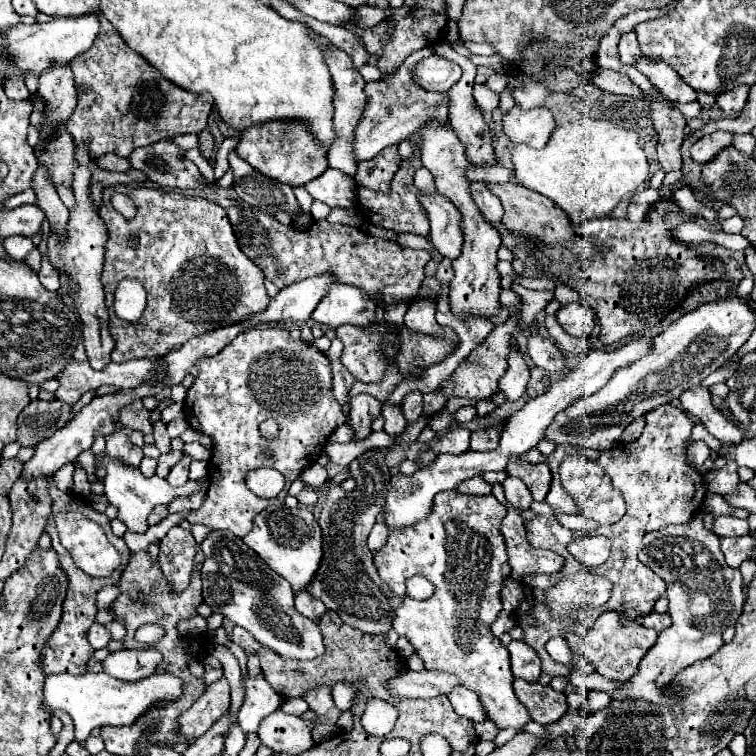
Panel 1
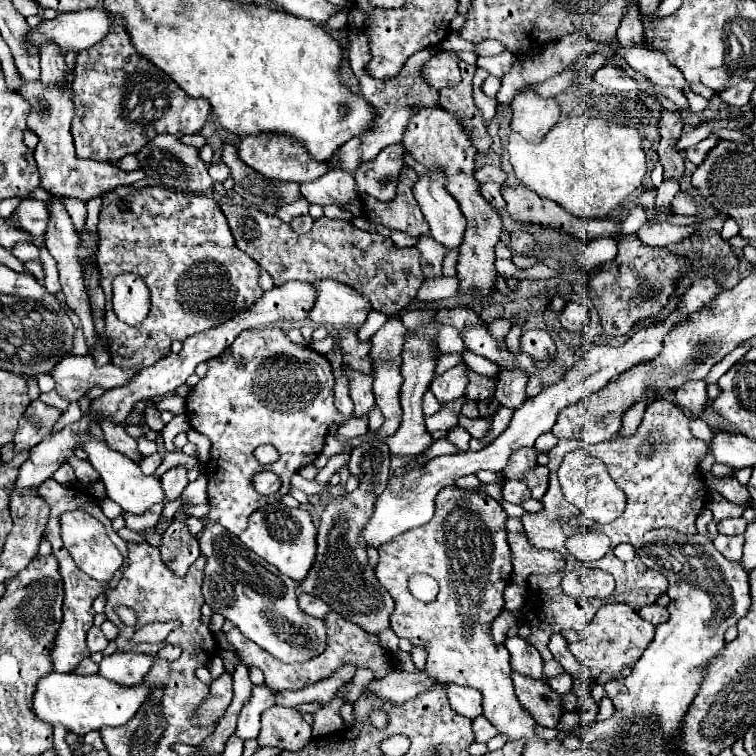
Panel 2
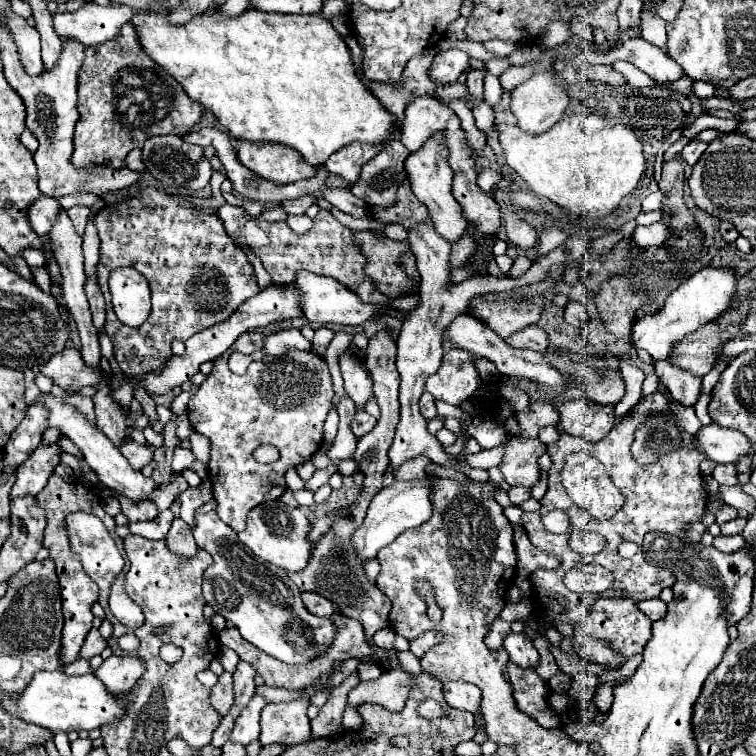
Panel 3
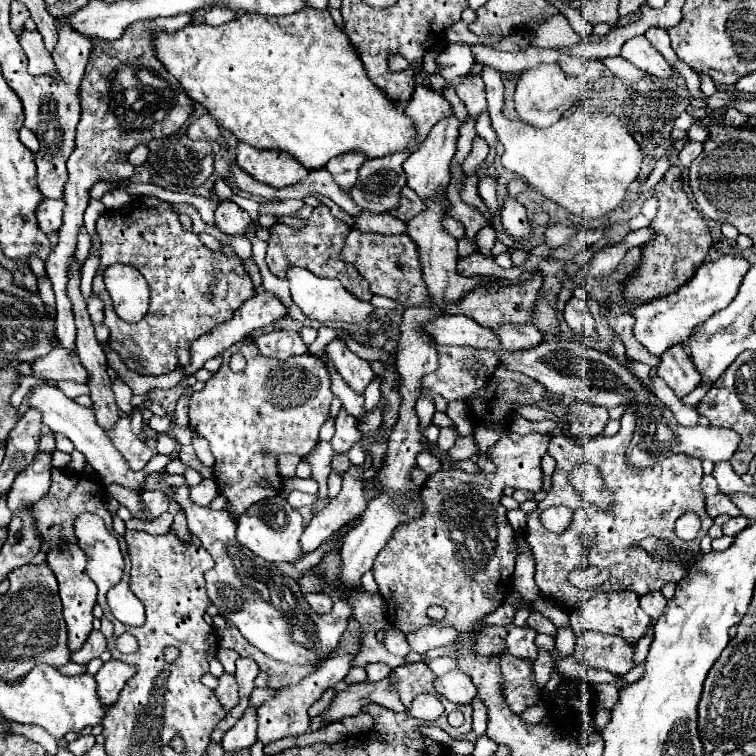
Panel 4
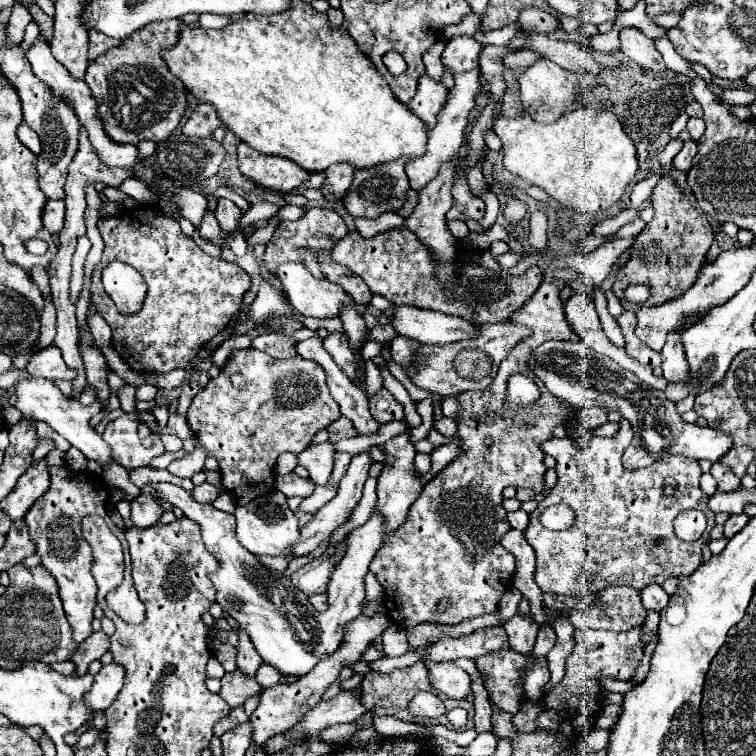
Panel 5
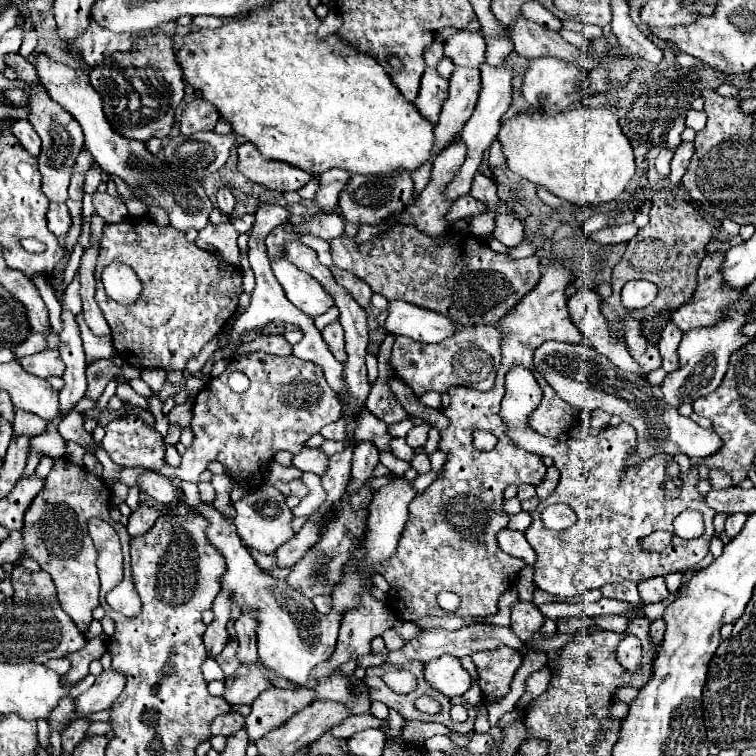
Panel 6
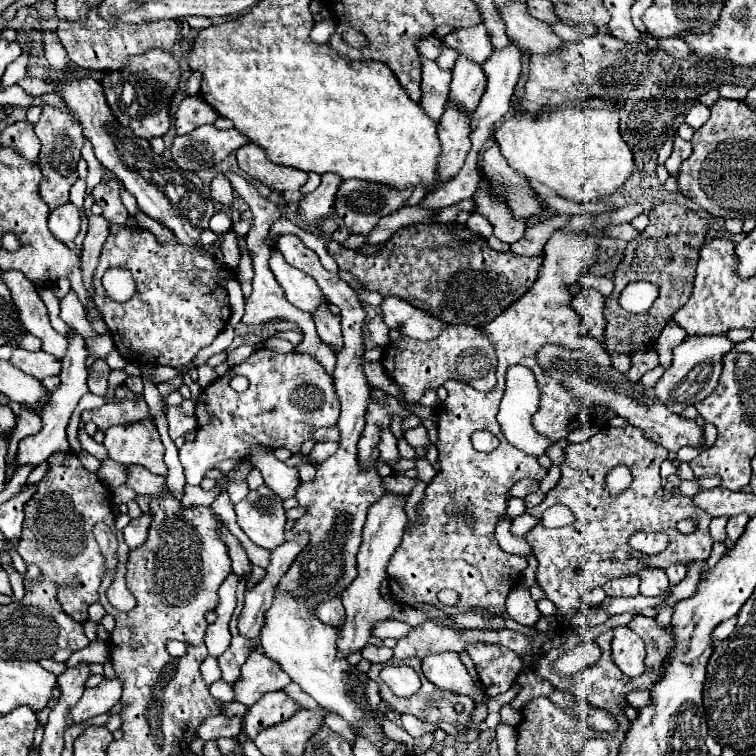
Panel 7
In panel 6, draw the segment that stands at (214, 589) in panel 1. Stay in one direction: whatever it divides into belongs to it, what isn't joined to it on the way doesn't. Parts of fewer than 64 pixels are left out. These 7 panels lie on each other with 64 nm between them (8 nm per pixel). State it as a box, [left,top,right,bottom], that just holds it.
[138,472,366,686]

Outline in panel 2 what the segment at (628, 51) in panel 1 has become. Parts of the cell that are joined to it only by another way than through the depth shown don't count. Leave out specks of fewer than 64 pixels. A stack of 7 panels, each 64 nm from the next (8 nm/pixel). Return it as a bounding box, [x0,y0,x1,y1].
[618,8,642,46]

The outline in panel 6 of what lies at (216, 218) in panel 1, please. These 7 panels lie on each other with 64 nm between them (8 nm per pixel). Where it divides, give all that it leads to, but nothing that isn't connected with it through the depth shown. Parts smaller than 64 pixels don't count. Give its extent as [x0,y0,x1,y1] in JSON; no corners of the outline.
[94,216,244,372]

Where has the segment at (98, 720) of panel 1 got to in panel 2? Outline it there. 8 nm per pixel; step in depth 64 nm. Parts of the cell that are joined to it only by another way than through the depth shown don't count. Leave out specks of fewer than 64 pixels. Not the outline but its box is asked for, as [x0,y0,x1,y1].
[32,674,150,736]

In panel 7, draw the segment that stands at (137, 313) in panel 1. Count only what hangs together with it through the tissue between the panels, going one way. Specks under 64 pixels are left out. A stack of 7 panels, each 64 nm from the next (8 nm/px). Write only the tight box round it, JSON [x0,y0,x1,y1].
[102,266,136,302]

